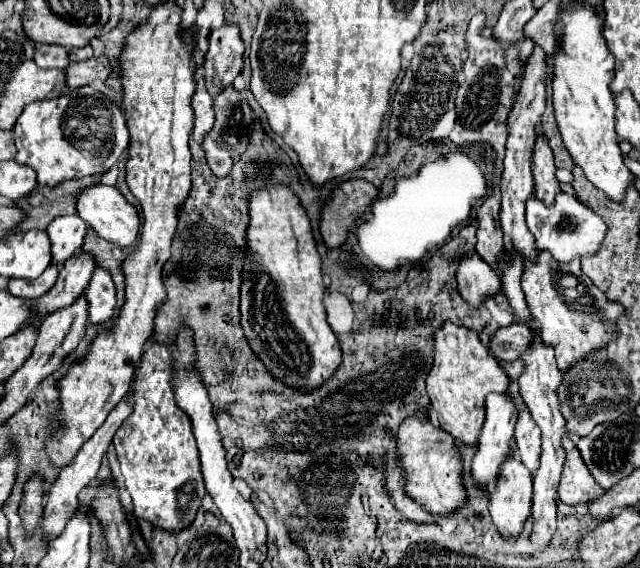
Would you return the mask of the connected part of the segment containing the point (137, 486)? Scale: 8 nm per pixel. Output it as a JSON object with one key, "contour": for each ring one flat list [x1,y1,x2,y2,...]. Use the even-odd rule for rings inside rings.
{"contour":[[153,344,143,352,133,380,133,400,135,400,133,412,127,416,125,424,117,430,113,438,113,446,117,450,117,458,125,478,125,488,133,498,133,512,135,516,149,520,151,524,163,530,181,530,193,522,197,510,201,508,201,500,205,496,205,484,201,476,199,452,191,428,191,418,175,402,173,356,165,346]]}

